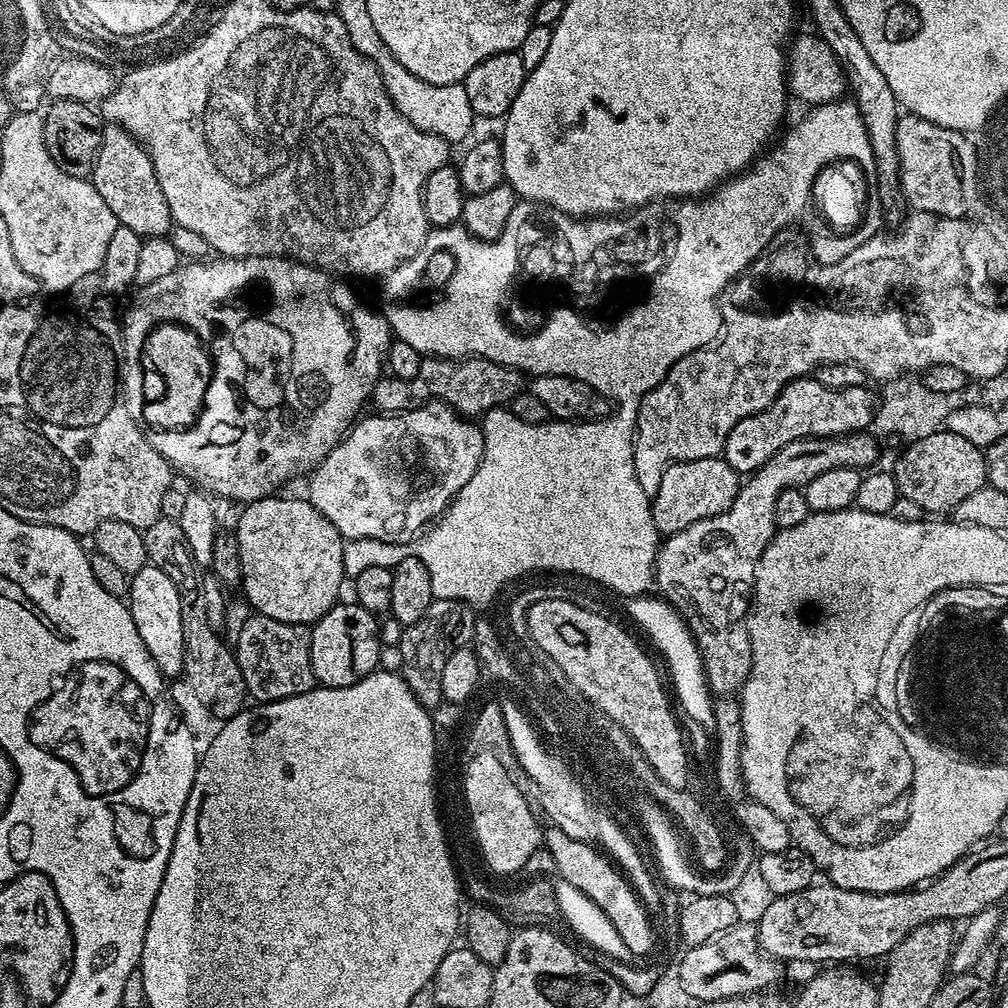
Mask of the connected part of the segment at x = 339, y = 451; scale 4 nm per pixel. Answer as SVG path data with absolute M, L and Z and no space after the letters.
M439 402L422 404L409 412L371 415L357 419L334 450L330 450L330 454L326 454L324 461L311 473L306 498L345 541L380 540L389 546L412 539L415 541L421 529L431 525L443 513L462 486L470 482L474 470L478 470L484 457L485 433L480 432L476 425L479 423Z

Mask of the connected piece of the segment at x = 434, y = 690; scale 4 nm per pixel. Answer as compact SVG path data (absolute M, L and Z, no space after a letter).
M433 599L430 610L426 610L418 622L407 625L400 635L398 672L424 708L431 710L445 701L442 694L442 670L446 667L446 658L450 658L454 650L467 648L473 643L477 617L471 604L463 604L461 600Z

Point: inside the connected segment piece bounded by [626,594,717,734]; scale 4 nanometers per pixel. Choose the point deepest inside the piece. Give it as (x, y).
(654, 616)

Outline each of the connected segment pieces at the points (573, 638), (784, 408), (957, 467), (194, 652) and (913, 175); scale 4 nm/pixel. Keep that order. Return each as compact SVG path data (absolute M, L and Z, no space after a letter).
M575 599L546 600L535 602L527 611L527 635L537 644L549 658L553 659L558 669L565 674L569 682L597 709L617 723L624 731L629 741L637 744L638 749L650 762L650 766L658 774L662 782L668 784L683 784L690 771L688 752L684 749L684 736L676 725L676 716L668 705L670 696L664 693L660 685L660 676L652 665L652 660L640 649L637 641L630 641L621 635L616 628L604 620L590 616L586 609Z
M816 378L792 380L766 406L766 410L742 418L724 443L722 458L735 472L751 474L774 458L782 446L811 436L850 436L871 429L878 407L877 393L868 388L827 388Z
M947 430L911 441L896 460L894 475L900 495L918 502L926 514L951 513L958 502L988 484L988 462L982 448Z
M185 602L182 606L182 630L184 631L184 671L182 676L198 694L199 701L218 719L225 721L237 716L246 707L248 687L242 678L242 670L236 661L236 653L217 629L206 622L203 603Z
M901 115L896 135L900 189L909 209L934 215L964 218L973 211L976 190L975 146L963 132L938 126L921 116Z

